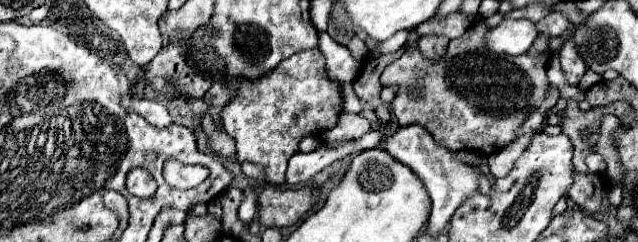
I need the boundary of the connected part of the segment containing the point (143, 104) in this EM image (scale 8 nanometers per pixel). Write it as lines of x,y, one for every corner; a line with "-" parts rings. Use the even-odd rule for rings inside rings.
122,99
122,105
128,105
128,111
136,111
142,115
150,125
162,129
172,125
172,117
168,113
168,107
162,101
150,101
150,99

